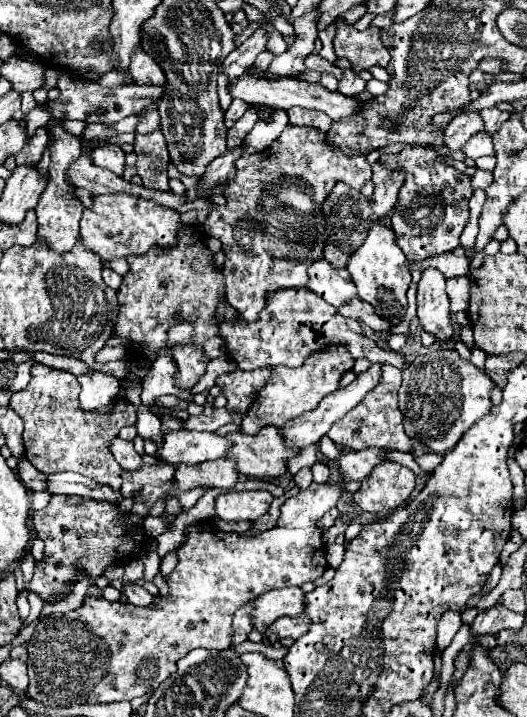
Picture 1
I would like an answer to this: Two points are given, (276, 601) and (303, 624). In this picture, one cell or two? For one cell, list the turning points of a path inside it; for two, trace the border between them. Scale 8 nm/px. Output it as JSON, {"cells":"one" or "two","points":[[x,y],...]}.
{"cells":"two","points":[[263,634],[265,628],[277,620],[277,618],[285,616],[295,617],[304,613]]}

